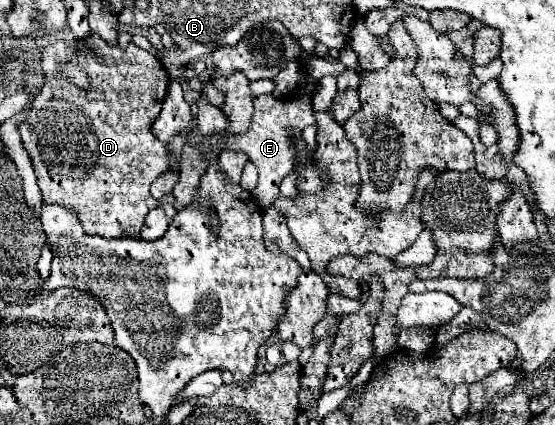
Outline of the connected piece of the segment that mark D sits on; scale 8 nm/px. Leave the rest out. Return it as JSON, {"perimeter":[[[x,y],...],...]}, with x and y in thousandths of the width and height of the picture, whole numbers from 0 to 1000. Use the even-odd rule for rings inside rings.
{"perimeter":[[[164,80],[153,94],[106,94],[92,104],[77,122],[74,155],[85,193],[59,231],[59,254],[49,282],[34,296],[34,315],[41,348],[59,376],[77,471],[85,480],[110,480],[132,494],[157,551],[175,551],[182,560],[250,560],[265,499],[286,485],[286,475],[272,466],[268,438],[312,395],[297,339],[272,311],[272,292],[290,264],[290,240],[305,202],[297,160],[276,127],[247,113],[243,104],[218,118],[214,108],[196,108],[175,80]],[[121,141],[157,165],[164,184],[164,207],[157,216],[99,179],[103,155]]]}

